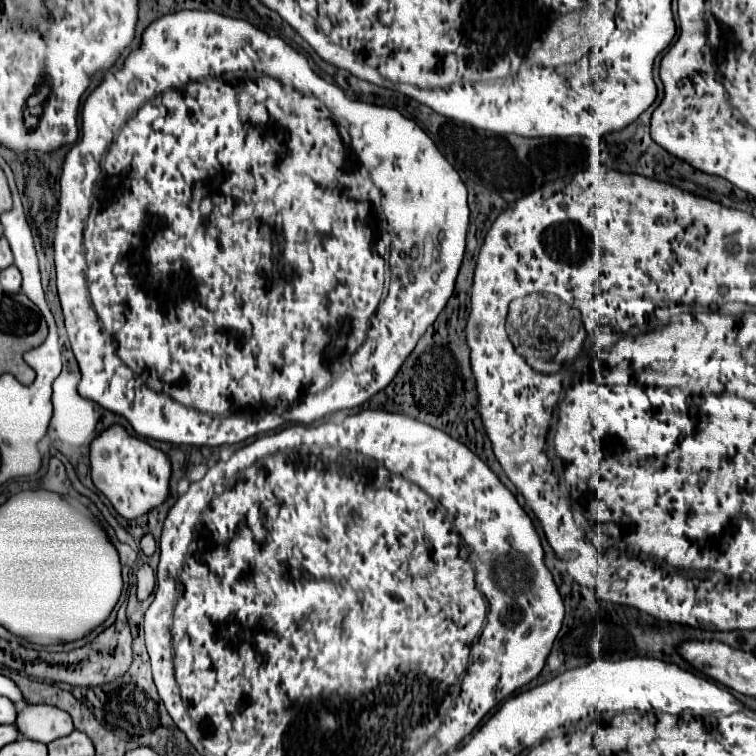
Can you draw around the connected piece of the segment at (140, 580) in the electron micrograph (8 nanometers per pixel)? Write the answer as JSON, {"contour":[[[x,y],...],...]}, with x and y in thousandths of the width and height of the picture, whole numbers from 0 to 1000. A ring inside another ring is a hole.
{"contour":[[[192,745],[181,755],[181,790],[189,795],[202,784],[202,779],[205,779],[205,761],[202,753]]]}

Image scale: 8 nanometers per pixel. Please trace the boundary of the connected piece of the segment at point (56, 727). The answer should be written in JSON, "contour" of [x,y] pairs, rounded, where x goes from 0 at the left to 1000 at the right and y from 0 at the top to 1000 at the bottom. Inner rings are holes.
{"contour":[[[36,933],[30,940],[25,940],[20,959],[30,975],[60,985],[94,972],[99,964],[94,946],[70,933]]]}

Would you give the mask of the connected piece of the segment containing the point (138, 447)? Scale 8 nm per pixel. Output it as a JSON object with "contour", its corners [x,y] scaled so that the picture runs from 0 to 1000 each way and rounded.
{"contour":[[[149,562],[120,586],[120,631],[155,679],[179,687],[221,660],[226,612],[216,597],[173,578],[160,562]]]}

